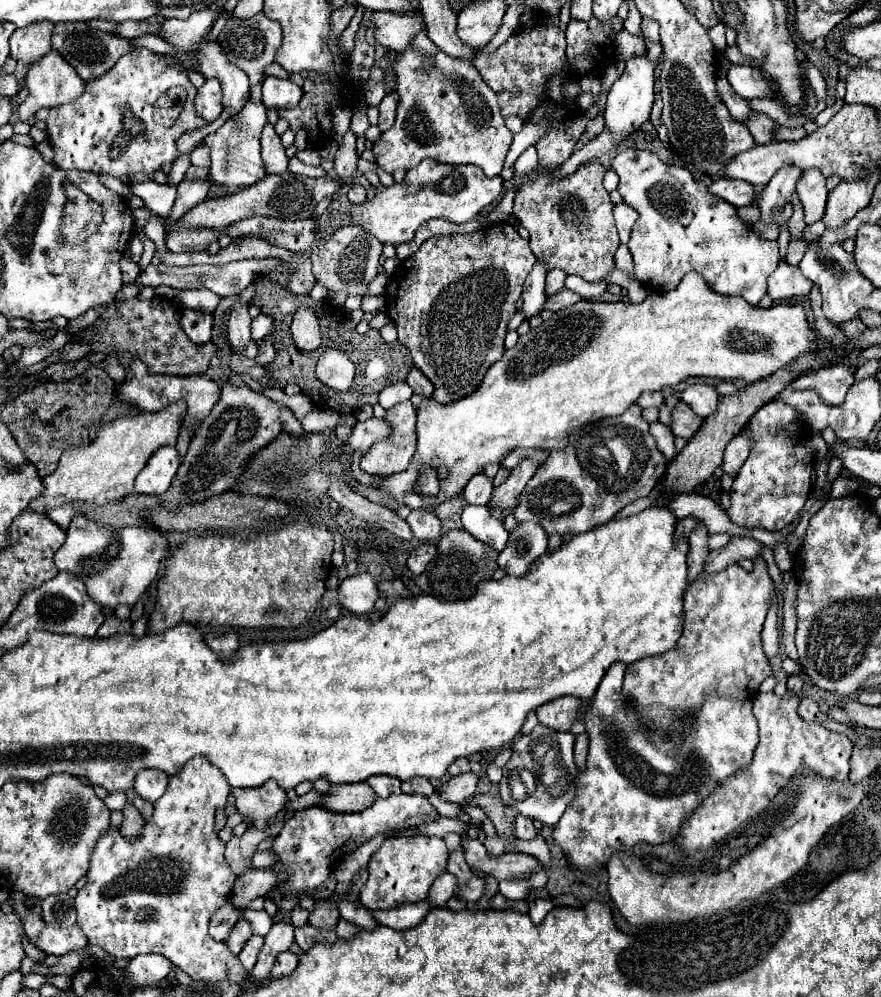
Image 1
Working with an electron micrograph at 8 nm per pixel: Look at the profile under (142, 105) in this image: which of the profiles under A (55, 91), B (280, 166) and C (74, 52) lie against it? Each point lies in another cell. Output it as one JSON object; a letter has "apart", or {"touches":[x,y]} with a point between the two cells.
{"A":{"touches":[72,100]},"B":"apart","C":{"touches":[112,66]}}

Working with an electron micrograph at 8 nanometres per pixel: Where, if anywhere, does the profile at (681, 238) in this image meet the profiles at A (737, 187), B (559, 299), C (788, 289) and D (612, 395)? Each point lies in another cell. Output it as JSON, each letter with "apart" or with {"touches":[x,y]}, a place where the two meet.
{"A":{"touches":[721,198]},"B":"apart","C":{"touches":[769,275]},"D":{"touches":[708,287]}}

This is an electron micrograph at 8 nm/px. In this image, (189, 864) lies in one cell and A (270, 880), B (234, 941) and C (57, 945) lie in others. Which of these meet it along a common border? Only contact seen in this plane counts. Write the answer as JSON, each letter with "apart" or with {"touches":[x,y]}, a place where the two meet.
{"A":{"touches":[232,888]},"B":{"touches":[229,950]},"C":{"touches":[82,931]}}

